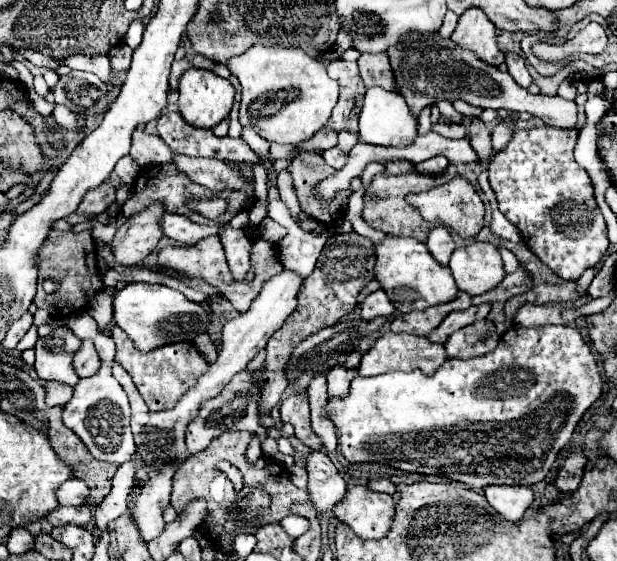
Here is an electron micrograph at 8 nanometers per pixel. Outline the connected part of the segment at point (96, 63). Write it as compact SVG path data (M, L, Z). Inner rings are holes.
M70 56L70 58L56 58L60 64L68 64L72 70L86 70L100 76L104 82L110 82L112 66L108 56Z

